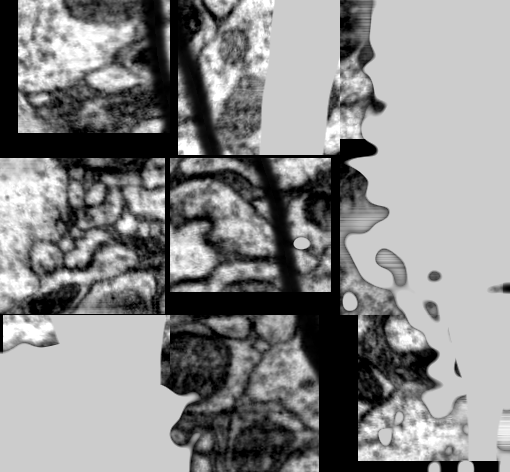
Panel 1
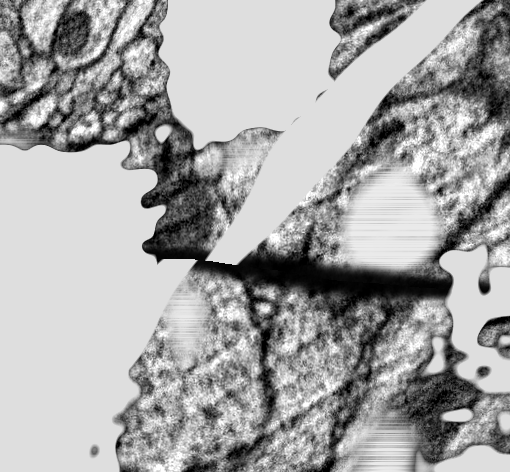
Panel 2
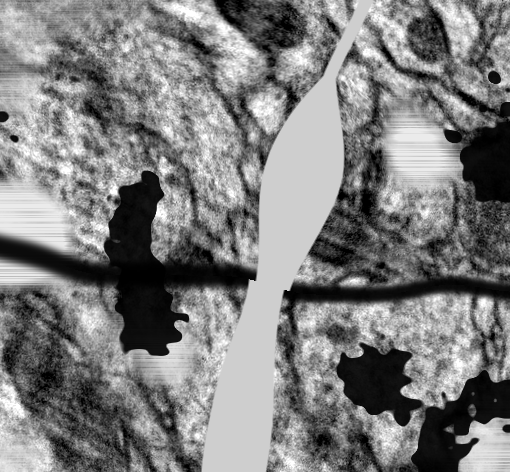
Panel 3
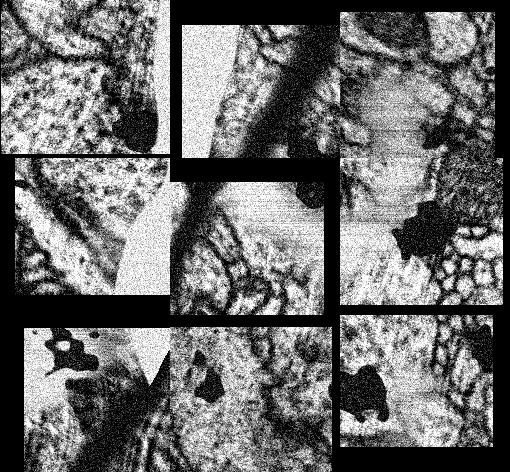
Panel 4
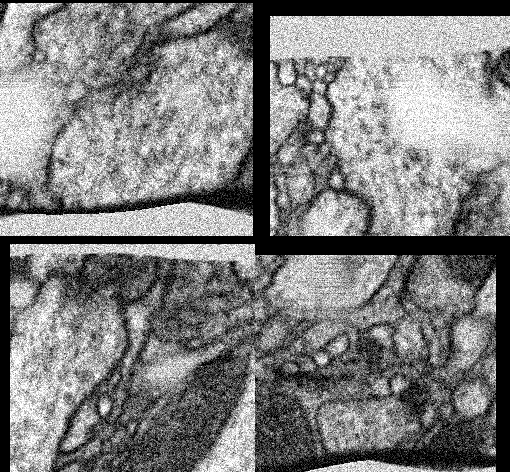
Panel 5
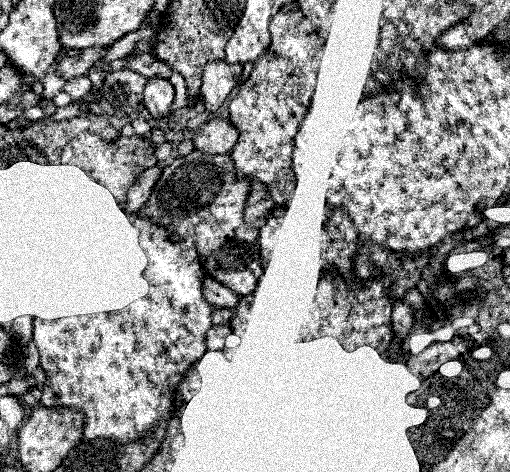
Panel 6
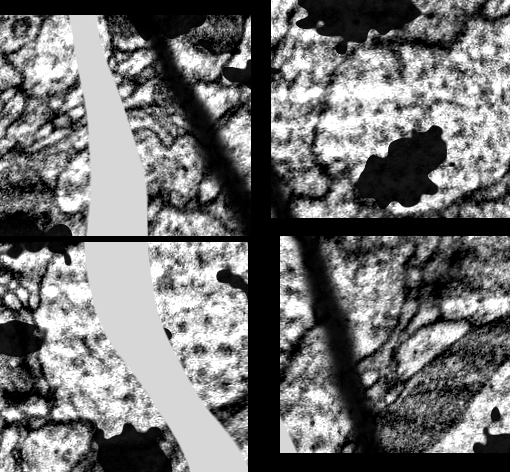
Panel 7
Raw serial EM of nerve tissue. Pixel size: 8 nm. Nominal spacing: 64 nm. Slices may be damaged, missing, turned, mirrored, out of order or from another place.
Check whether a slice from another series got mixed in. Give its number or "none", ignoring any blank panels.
1

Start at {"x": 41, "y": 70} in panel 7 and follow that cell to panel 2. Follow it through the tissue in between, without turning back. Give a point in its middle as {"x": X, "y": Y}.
{"x": 40, "y": 16}

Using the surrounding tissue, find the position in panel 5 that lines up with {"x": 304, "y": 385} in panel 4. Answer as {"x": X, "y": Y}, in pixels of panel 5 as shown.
{"x": 465, "y": 179}

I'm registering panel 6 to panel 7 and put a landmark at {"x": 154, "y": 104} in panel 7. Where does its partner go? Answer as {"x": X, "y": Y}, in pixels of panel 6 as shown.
{"x": 104, "y": 103}

